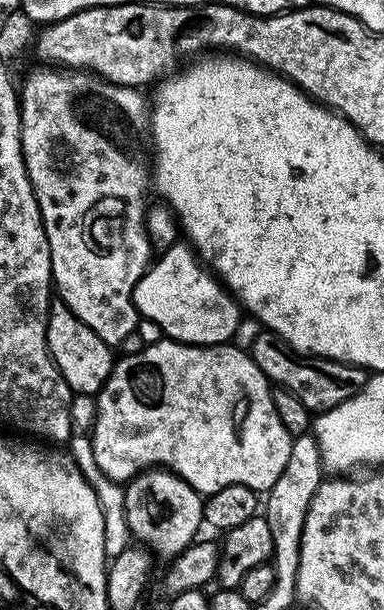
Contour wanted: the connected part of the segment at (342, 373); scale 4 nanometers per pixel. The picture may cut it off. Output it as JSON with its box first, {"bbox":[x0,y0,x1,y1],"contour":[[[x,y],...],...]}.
{"bbox":[249,330,368,413],"contour":[[[260,330],[257,341],[249,349],[251,360],[261,369],[268,383],[276,387],[289,389],[312,413],[328,411],[353,397],[366,385],[368,372],[362,367],[354,367],[352,363],[342,363],[332,359],[322,359],[316,355],[302,355],[294,351],[280,335]]]}

